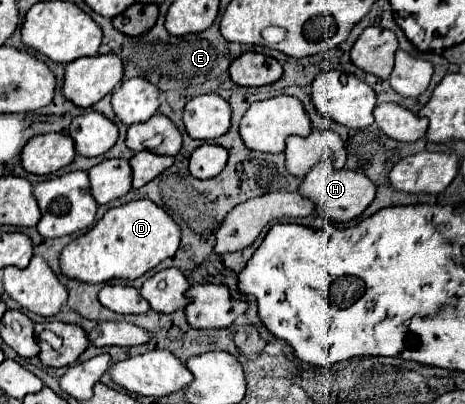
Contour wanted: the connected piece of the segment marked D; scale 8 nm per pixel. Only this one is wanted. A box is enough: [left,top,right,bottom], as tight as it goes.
[60,199,180,283]

